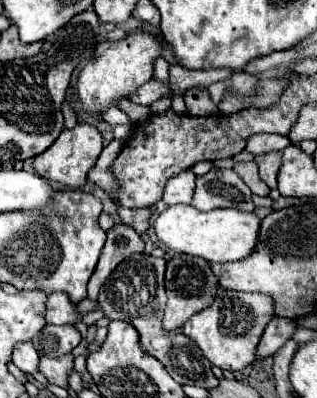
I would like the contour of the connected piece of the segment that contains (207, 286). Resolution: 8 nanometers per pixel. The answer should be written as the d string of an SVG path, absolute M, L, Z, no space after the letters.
M176 255L176 257L172 257L168 261L168 267L166 267L168 303L166 303L166 311L164 311L164 319L162 319L162 329L164 331L180 329L194 313L198 313L198 311L206 309L208 305L212 305L212 301L216 297L216 289L218 289L218 281L216 281L212 269L208 267L206 259L192 257L192 255Z

